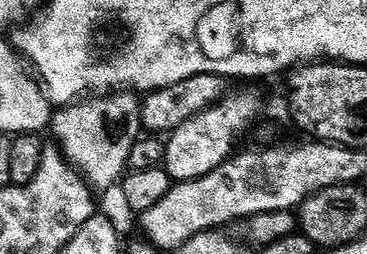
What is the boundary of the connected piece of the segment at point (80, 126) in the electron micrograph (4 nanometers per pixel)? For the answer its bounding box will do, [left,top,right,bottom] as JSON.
[52,92,143,190]

